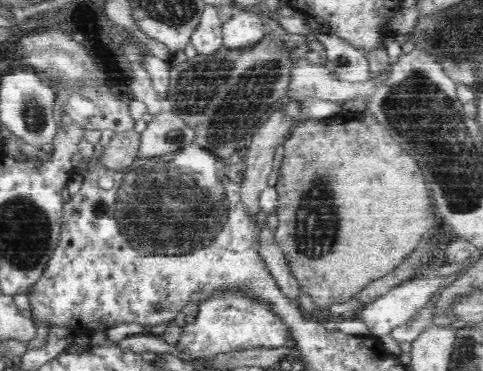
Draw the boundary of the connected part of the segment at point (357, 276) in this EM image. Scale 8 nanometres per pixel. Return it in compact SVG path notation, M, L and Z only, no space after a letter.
M345 110L321 121L302 119L292 128L290 136L286 138L283 145L284 155L279 166L277 183L274 186L278 192L278 202L275 210L278 218L278 227L274 232L274 237L279 248L283 251L287 265L289 265L291 272L298 280L302 292L312 297L315 306L328 308L331 304L339 304L352 299L370 282L389 274L393 269L399 267L401 262L417 246L422 244L427 234L429 232L433 233L434 229L440 226L440 217L435 212L433 204L429 202L429 192L427 192L421 168L419 166L415 168L413 158L397 142L393 142L393 138L388 134L388 131L381 127L373 115L367 112L351 114Z

